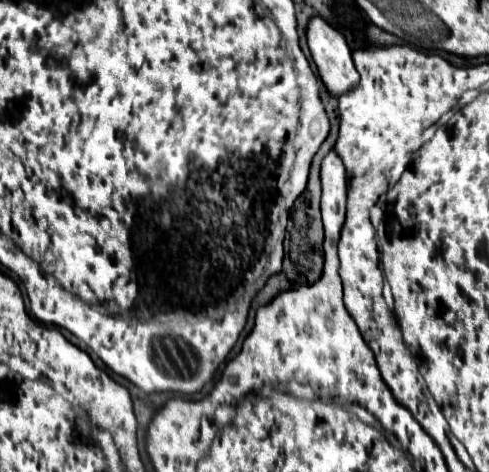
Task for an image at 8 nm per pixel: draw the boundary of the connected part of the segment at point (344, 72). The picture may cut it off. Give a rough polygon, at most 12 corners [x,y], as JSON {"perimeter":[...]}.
{"perimeter":[[325,19],[307,25],[307,45],[331,95],[359,73],[341,33]]}

